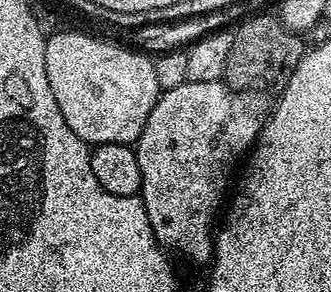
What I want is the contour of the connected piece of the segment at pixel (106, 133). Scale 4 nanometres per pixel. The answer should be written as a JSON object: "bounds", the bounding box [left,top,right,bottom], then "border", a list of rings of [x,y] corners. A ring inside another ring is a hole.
{"bounds":[46,34,160,148],"border":[[[66,34],[65,37],[56,37],[50,42],[46,62],[50,82],[53,82],[52,96],[56,96],[56,104],[60,104],[60,113],[64,115],[68,128],[72,128],[72,132],[76,132],[80,140],[84,140],[91,148],[100,144],[128,146],[137,143],[140,132],[144,132],[144,124],[148,124],[148,112],[152,112],[160,93],[156,84],[156,68],[152,60],[146,62],[145,59],[126,54],[125,51],[112,46]]]}

